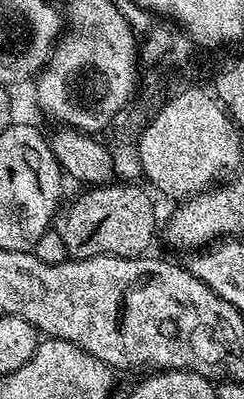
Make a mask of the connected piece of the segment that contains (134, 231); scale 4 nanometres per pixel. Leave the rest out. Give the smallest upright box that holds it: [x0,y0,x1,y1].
[60,184,159,258]

